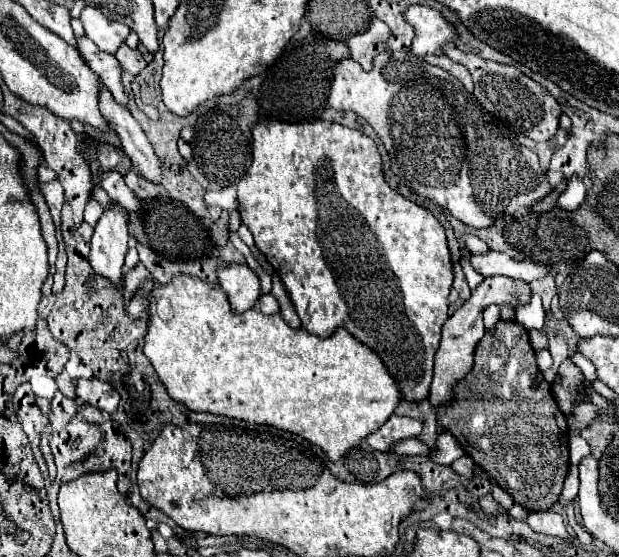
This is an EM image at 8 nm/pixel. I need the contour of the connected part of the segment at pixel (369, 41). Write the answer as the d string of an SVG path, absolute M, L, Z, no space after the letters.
M376 17L370 21L368 31L358 33L348 39L348 47L352 53L352 59L358 61L366 71L374 67L374 57L382 51L386 51L386 41L390 39L390 29L384 21L378 21Z

